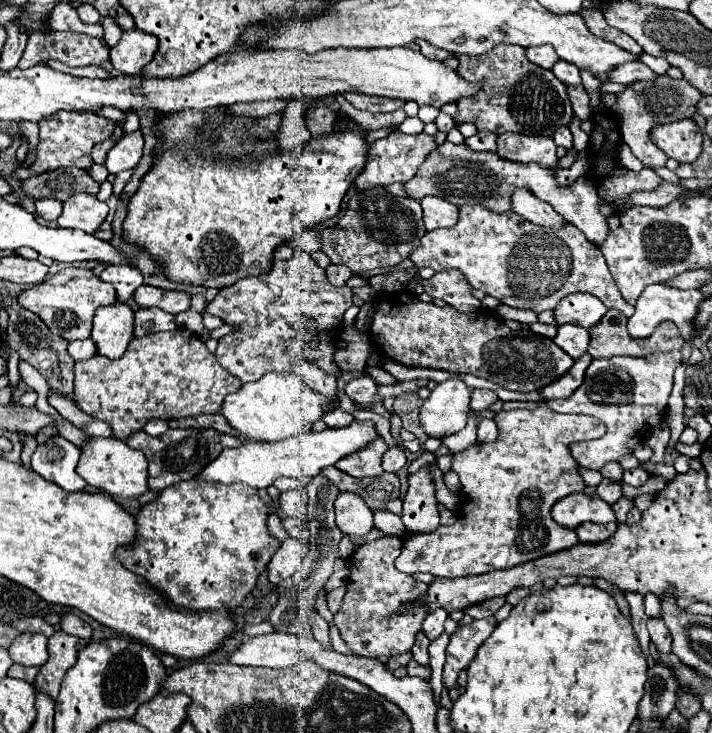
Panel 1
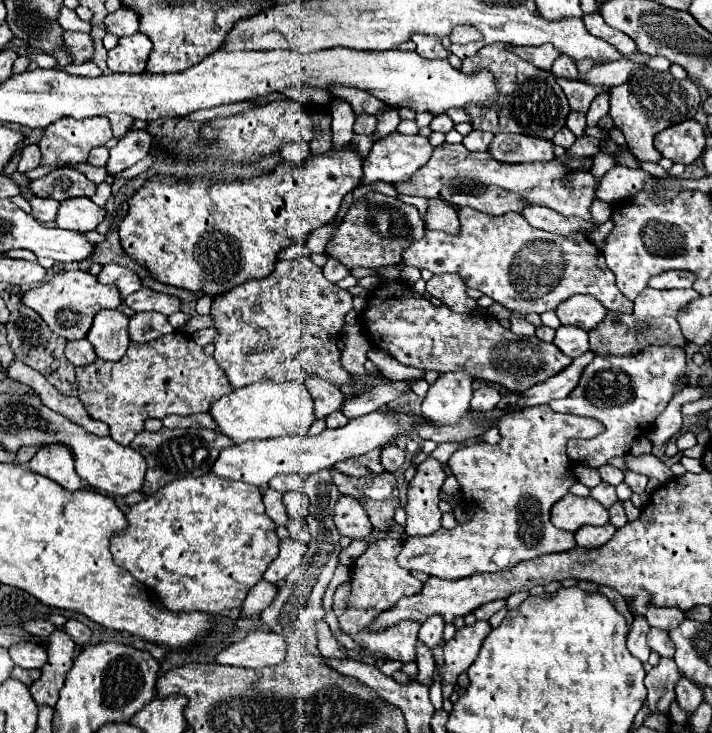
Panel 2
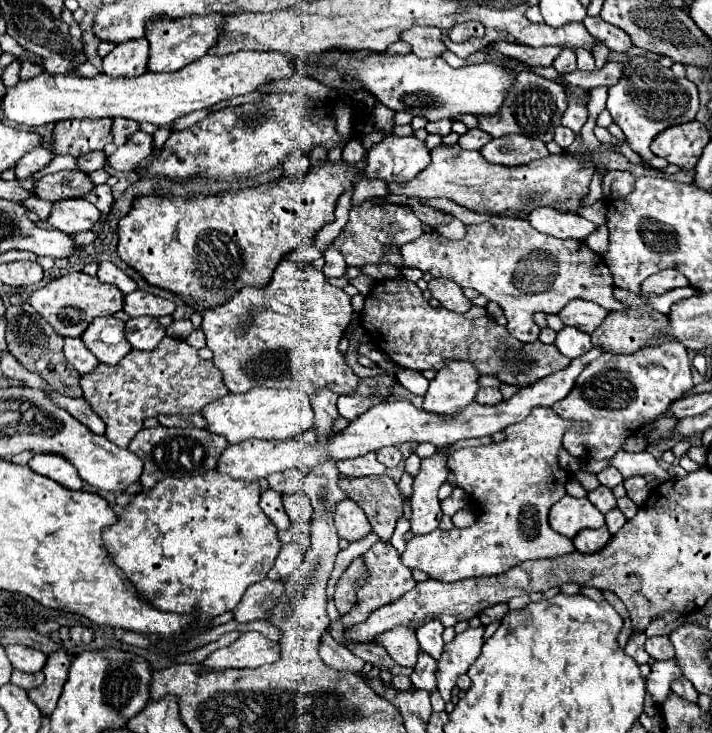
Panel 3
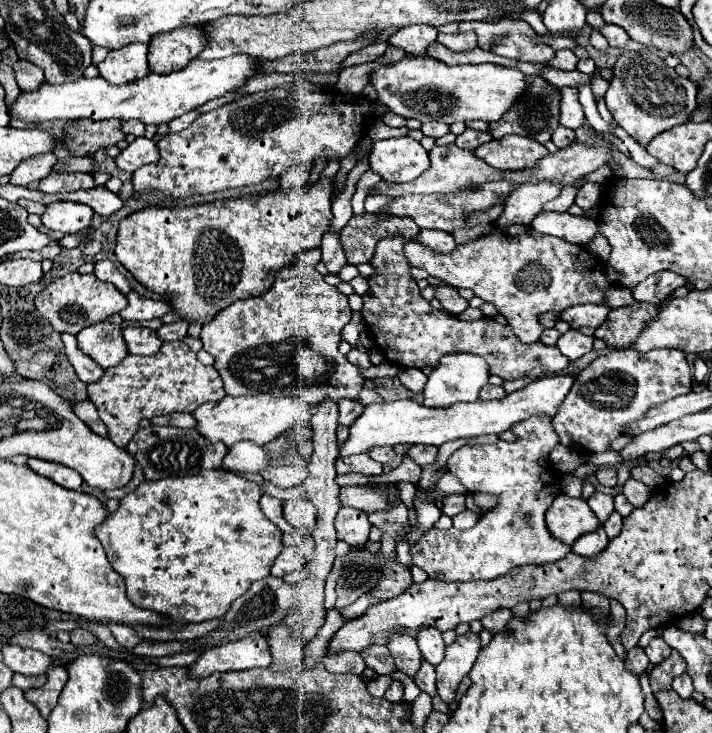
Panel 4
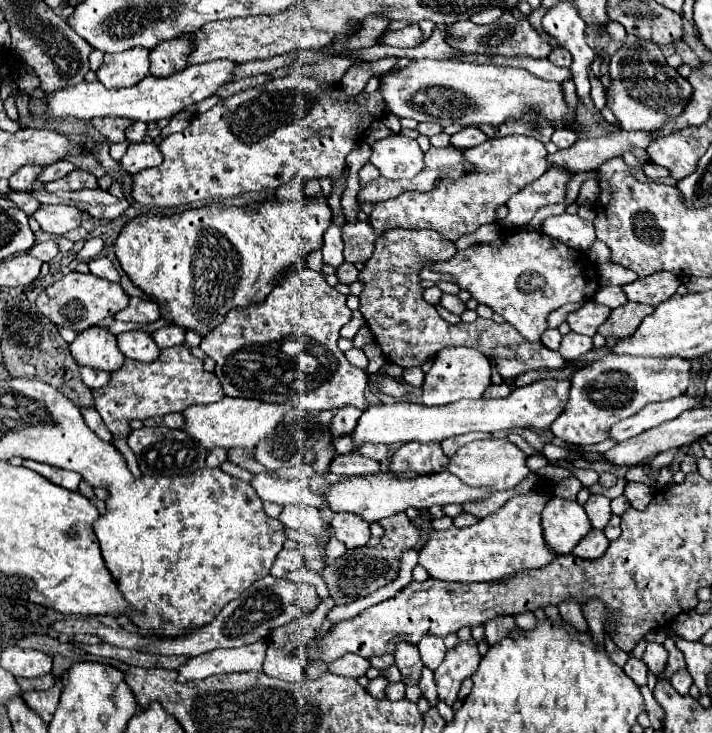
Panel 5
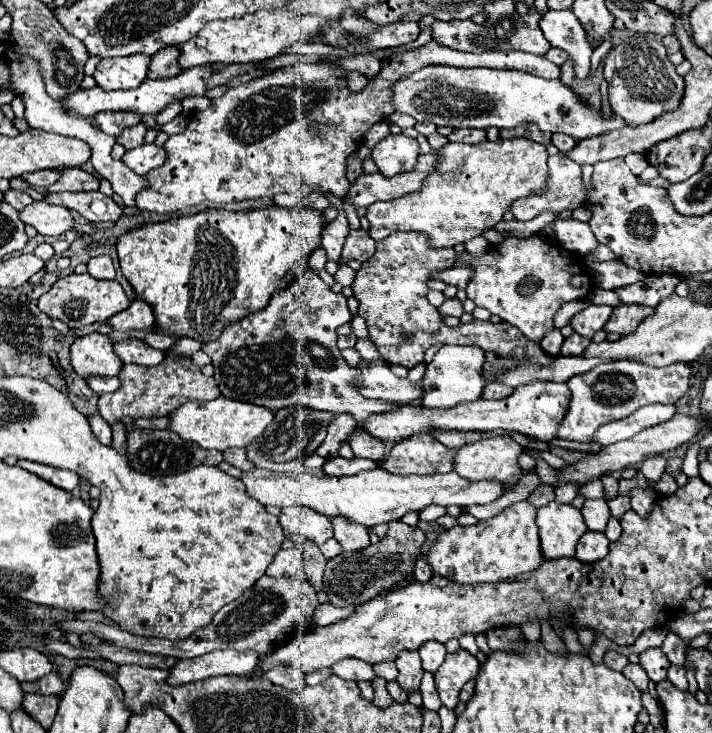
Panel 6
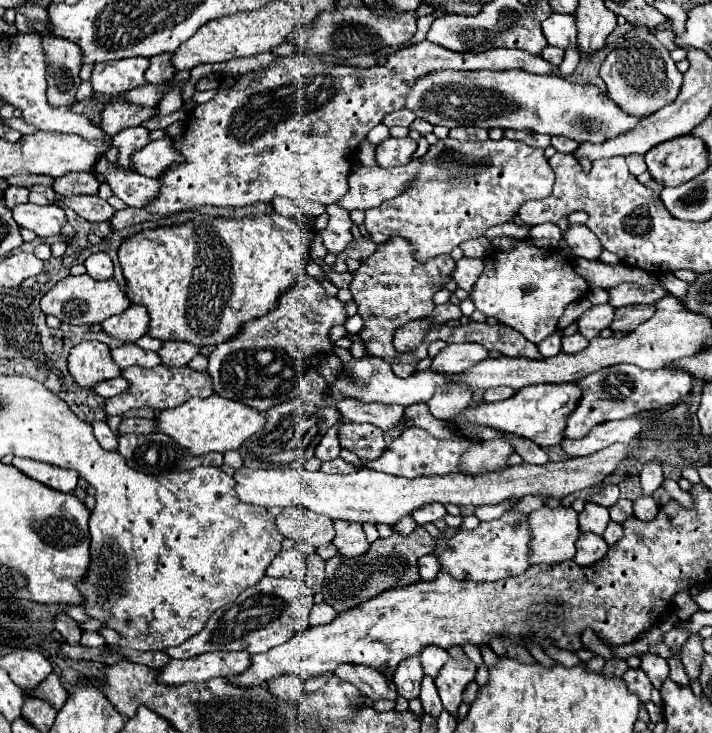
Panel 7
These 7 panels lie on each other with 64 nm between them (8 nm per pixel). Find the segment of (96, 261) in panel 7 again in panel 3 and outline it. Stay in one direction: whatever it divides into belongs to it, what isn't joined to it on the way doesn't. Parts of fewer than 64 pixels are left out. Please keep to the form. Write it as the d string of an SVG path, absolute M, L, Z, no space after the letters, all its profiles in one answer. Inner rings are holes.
M102 262L100 268L98 268L98 274L96 274L96 276L98 276L100 282L118 286L118 288L122 290L122 294L130 294L130 292L138 290L136 282L134 282L124 270L120 270L120 268L118 268L116 264L112 264L112 262Z

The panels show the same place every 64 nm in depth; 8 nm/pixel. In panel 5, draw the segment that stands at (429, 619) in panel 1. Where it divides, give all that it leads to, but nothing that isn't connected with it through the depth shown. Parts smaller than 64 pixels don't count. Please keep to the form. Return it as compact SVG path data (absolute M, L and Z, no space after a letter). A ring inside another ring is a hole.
M424 636L424 640L420 640L418 648L420 648L420 656L422 656L424 666L434 670L436 666L442 664L444 654L446 654L446 646L440 636Z

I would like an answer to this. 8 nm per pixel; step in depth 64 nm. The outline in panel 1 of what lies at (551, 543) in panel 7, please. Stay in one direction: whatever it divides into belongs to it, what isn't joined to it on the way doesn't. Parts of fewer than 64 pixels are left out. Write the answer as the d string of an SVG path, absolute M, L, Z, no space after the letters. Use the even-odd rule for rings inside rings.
M570 494L552 506L552 518L562 526L576 528L582 522L612 522L616 520L616 514L612 512L612 506L604 504L604 500L600 500L598 496Z

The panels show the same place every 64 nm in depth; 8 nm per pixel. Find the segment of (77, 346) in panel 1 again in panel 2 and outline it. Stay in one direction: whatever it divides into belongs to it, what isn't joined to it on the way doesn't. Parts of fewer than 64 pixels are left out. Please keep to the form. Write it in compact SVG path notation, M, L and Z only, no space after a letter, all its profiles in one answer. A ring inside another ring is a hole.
M86 338L84 340L72 340L66 346L66 358L74 366L84 366L96 358L96 352L92 352L92 344Z

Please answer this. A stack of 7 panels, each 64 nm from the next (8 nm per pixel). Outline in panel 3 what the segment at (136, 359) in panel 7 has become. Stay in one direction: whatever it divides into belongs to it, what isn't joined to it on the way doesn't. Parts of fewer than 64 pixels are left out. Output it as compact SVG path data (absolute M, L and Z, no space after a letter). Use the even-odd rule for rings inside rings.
M154 316L130 318L126 322L126 340L132 344L132 348L152 350L164 336L164 326Z

